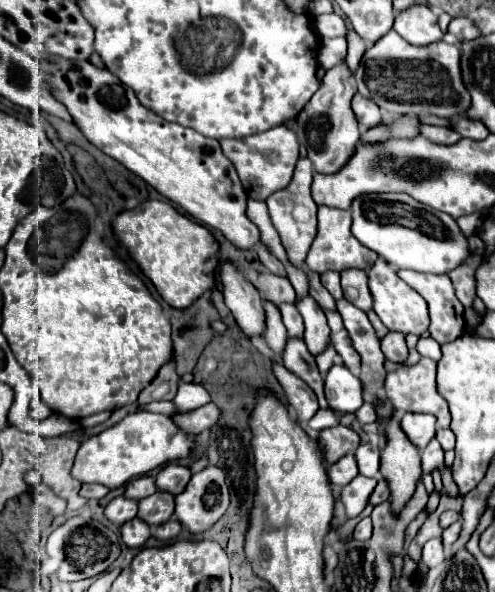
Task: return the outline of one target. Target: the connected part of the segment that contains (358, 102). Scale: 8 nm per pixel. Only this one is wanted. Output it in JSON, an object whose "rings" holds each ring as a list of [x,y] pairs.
{"rings":[[[360,94],[354,96],[354,100],[352,100],[352,110],[354,110],[354,114],[356,114],[356,120],[358,120],[360,126],[364,126],[364,128],[374,128],[374,126],[378,126],[378,124],[382,122],[382,112],[380,112],[380,108],[378,108],[372,100],[362,98]]]}

